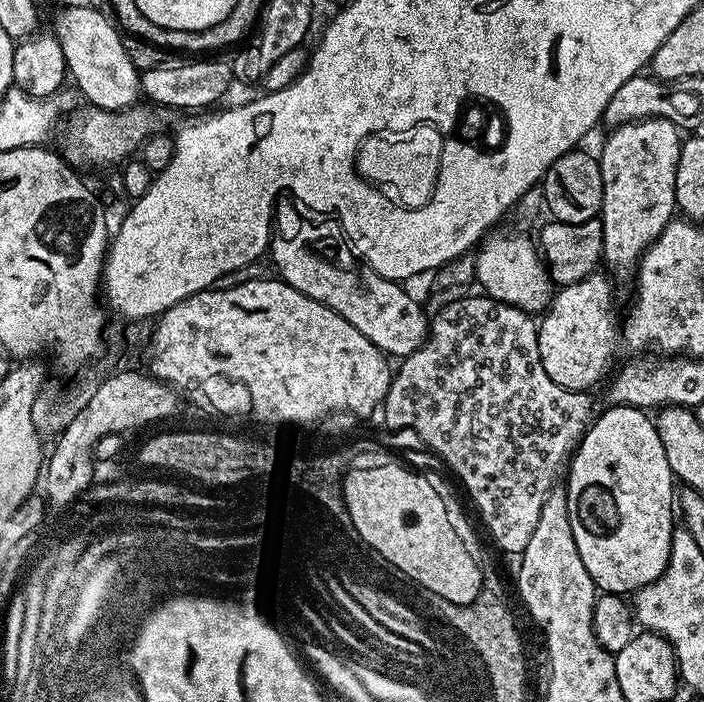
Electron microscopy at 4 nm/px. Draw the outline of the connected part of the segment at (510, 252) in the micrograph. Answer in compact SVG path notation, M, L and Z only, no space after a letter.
M507 230L491 233L479 245L474 256L474 276L485 293L494 300L500 300L515 308L521 308L529 314L543 313L551 304L554 295L552 277L548 274L548 265L544 263L544 257L535 239L531 235Z

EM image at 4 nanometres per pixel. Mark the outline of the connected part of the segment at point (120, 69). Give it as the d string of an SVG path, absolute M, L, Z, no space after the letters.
M68 8L57 14L54 34L62 46L71 83L76 83L77 90L88 99L85 101L93 108L121 112L141 99L140 72L126 54L121 29L105 16L96 8Z

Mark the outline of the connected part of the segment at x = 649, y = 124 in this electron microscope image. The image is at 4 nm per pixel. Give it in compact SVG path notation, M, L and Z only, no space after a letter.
M633 120L607 134L604 149L598 152L604 183L598 217L604 235L602 260L616 271L618 279L631 281L640 257L677 215L676 175L682 132L668 120Z

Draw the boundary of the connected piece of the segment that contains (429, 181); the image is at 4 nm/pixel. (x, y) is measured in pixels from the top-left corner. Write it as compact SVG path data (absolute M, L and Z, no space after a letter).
M415 124L399 132L394 130L392 136L361 137L352 150L351 163L354 175L367 183L373 193L384 192L396 194L396 203L402 210L413 212L422 210L434 203L436 182L434 174L438 174L436 166L442 160L442 154L449 148L453 137L435 124Z

